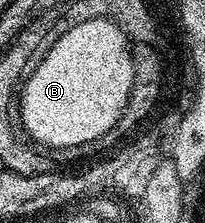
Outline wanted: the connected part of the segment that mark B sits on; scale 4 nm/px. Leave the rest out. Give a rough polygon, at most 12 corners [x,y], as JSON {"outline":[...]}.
{"outline":[[111,19],[68,29],[20,91],[21,130],[85,148],[116,125],[134,52]]}

